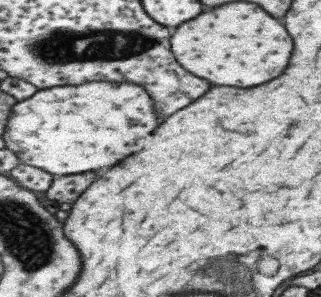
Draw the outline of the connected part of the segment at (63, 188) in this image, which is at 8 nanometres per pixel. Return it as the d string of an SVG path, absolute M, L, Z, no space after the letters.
M96 173L86 175L57 176L52 188L46 193L47 201L58 203L70 203L76 201L84 191L94 183Z

